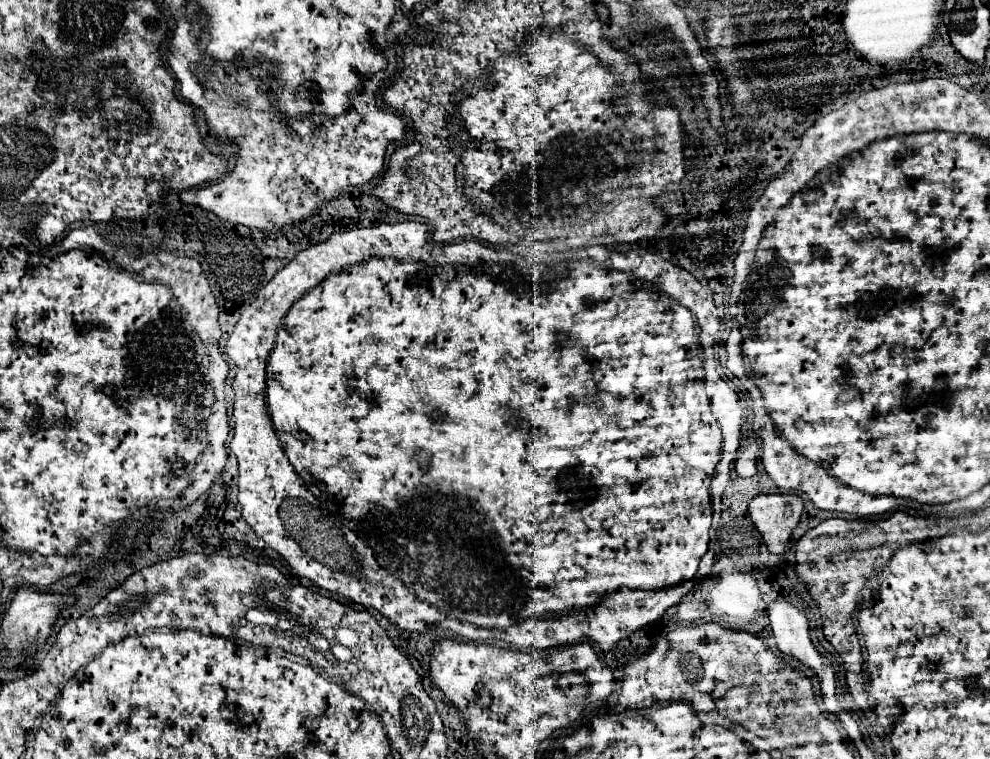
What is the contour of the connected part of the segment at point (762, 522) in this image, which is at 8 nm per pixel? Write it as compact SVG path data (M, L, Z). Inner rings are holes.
M759 494L749 502L753 524L761 532L767 550L773 554L785 552L801 512L803 498L799 494Z

